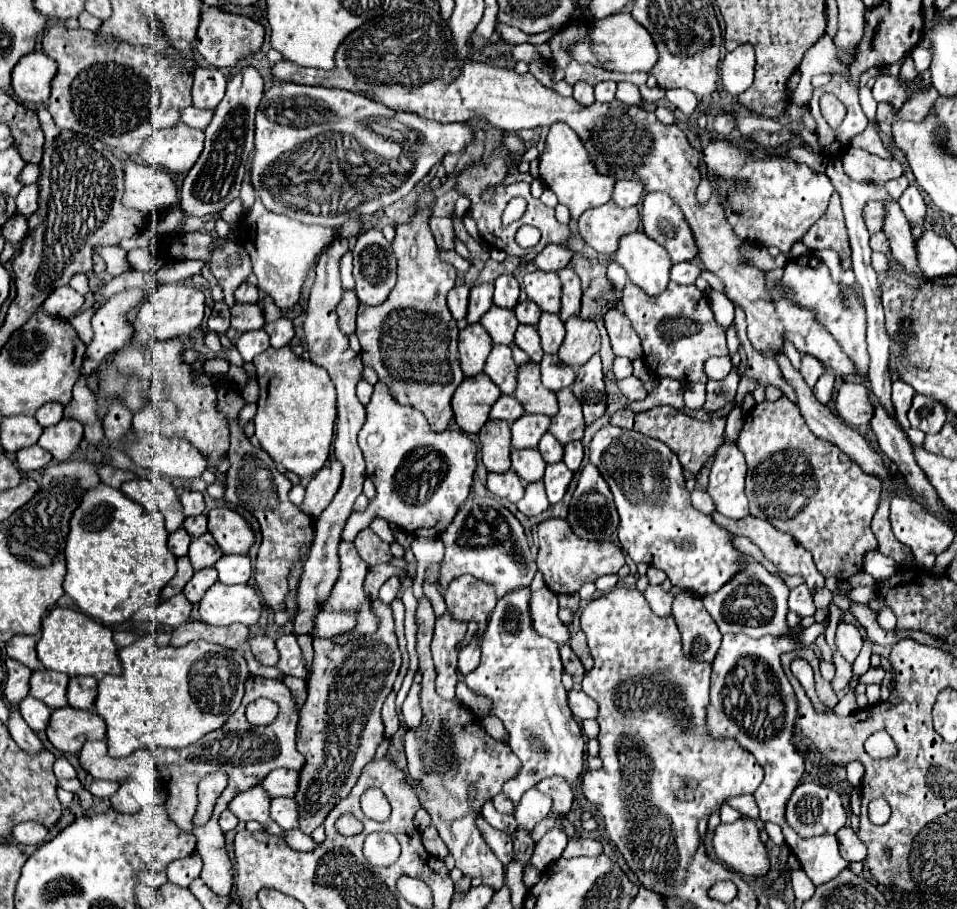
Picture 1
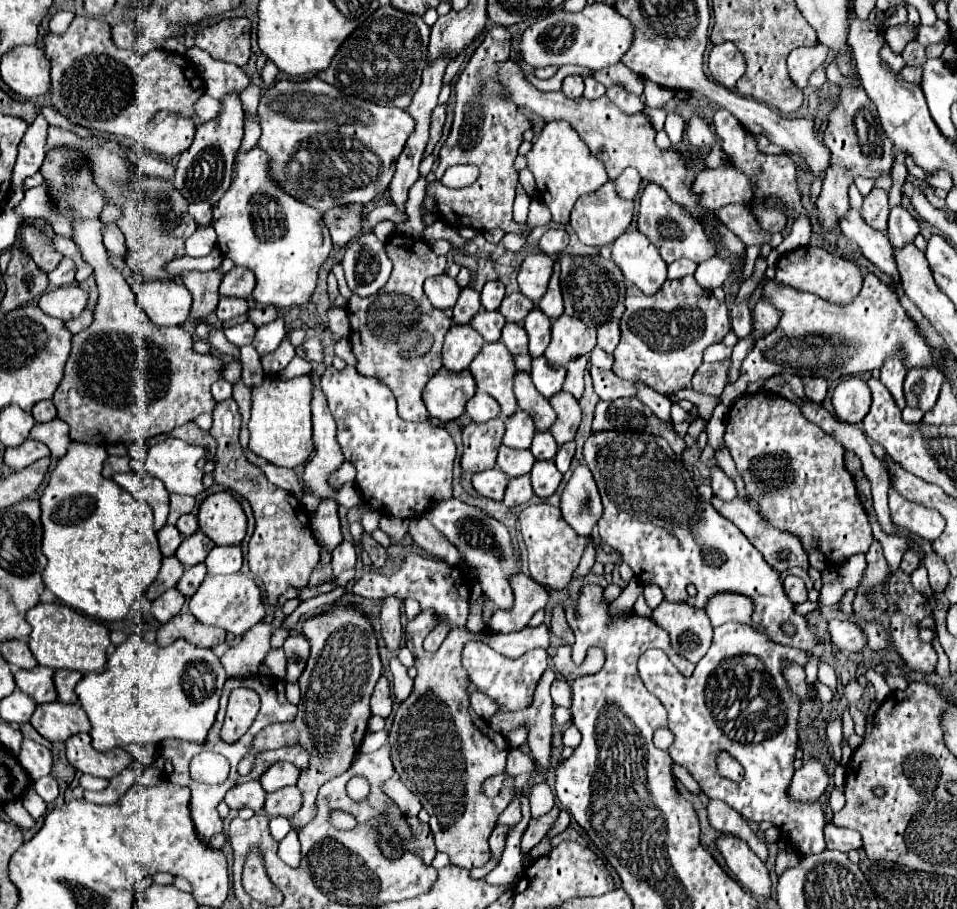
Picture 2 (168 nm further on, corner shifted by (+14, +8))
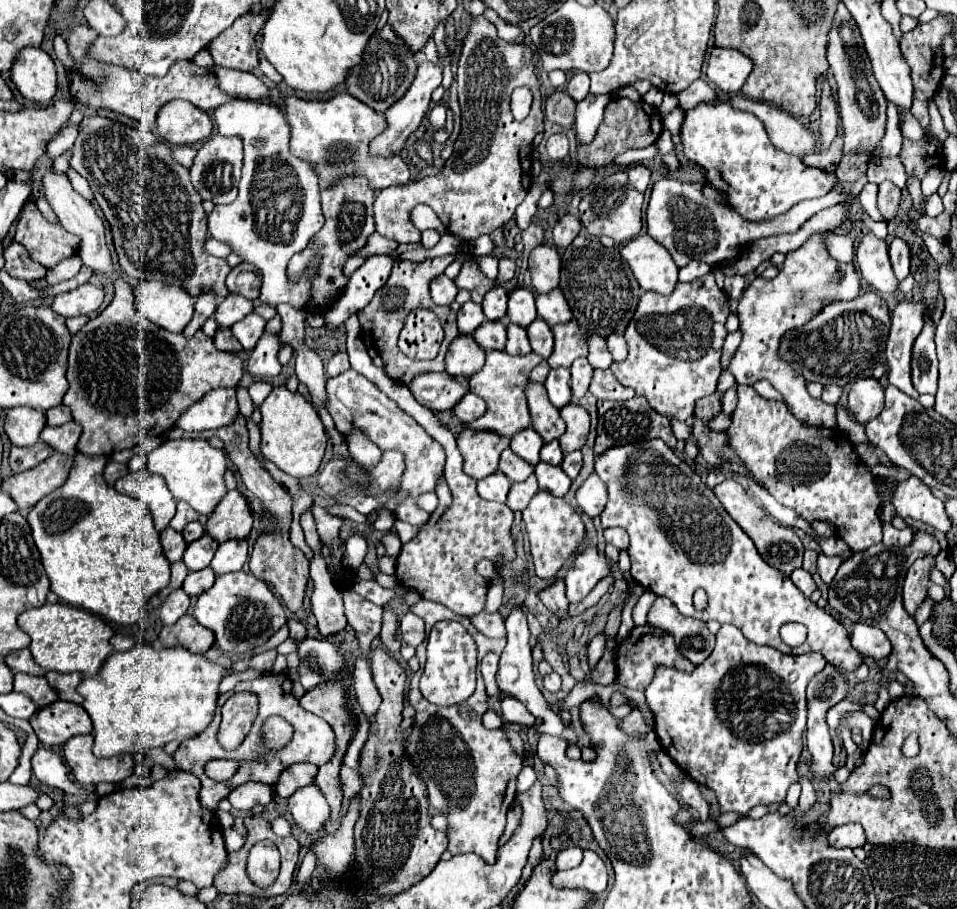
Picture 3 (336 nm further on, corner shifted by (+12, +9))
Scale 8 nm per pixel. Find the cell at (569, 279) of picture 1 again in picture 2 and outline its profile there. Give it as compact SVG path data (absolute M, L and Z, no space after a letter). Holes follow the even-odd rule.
M557 261L553 267L553 275L549 281L549 289L545 293L545 297L539 301L541 311L549 317L549 319L557 319L559 315L563 315L563 297L561 297L561 287L559 287L559 275L557 275Z

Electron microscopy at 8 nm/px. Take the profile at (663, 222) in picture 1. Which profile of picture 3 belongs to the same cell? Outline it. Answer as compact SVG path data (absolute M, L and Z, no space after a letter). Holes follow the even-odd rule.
M859 176L855 182L839 182L827 196L815 200L803 200L795 204L787 214L779 214L779 218L767 218L763 222L743 220L731 206L711 202L703 196L703 182L681 182L677 178L661 178L653 184L649 208L647 208L647 232L659 244L663 244L673 256L675 264L683 268L691 260L705 262L709 266L717 266L741 256L749 244L759 238L767 238L773 234L797 232L813 214L825 210L829 206L841 204L851 196L859 196L861 188L867 184L867 176Z

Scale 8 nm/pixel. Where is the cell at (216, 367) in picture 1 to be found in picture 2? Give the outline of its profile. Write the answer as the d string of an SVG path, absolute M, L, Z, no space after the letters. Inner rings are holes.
M75 219L73 221L73 241L79 245L83 259L95 269L95 279L99 287L99 301L95 305L95 321L87 331L73 337L73 349L65 365L65 377L59 383L53 403L57 407L57 417L63 419L71 429L73 441L83 443L125 443L135 439L149 439L159 433L169 433L181 427L201 413L211 413L215 403L211 395L211 383L219 379L219 369L223 361L215 355L199 355L191 349L193 337L185 327L157 327L149 317L139 311L135 313L135 295L125 283L123 275L109 263L103 245L103 221L101 219Z

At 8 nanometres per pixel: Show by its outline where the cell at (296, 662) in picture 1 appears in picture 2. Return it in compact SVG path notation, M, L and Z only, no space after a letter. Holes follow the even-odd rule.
M289 635L283 643L287 657L287 681L297 681L305 669L309 657L309 643L303 635Z

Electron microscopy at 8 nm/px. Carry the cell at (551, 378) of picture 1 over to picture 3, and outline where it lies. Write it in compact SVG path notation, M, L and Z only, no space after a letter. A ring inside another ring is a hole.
M555 368L549 372L545 388L549 392L549 400L553 406L563 408L571 404L571 386L569 386L569 370L567 368Z

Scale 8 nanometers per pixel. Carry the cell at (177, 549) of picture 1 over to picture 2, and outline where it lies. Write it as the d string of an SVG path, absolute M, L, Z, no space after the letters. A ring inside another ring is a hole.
M165 525L159 533L157 533L157 537L159 537L159 547L161 547L161 553L163 555L173 555L175 553L175 549L179 547L179 543L181 543L181 533L179 533L179 529L175 527L175 525Z

